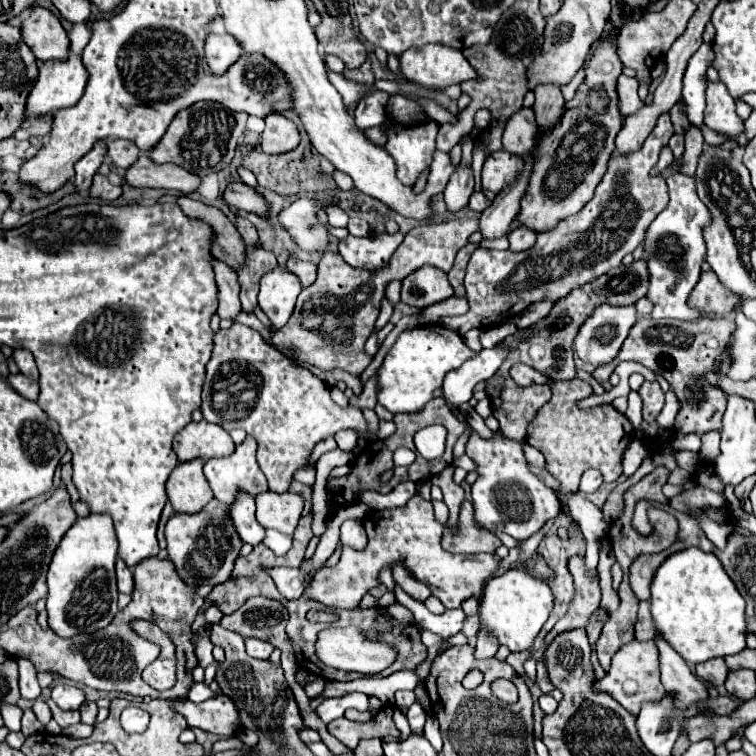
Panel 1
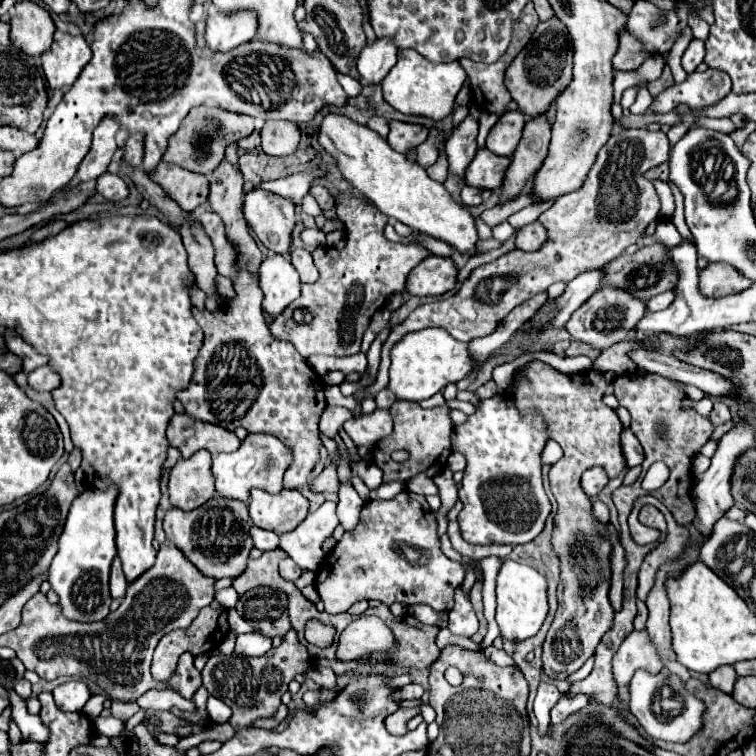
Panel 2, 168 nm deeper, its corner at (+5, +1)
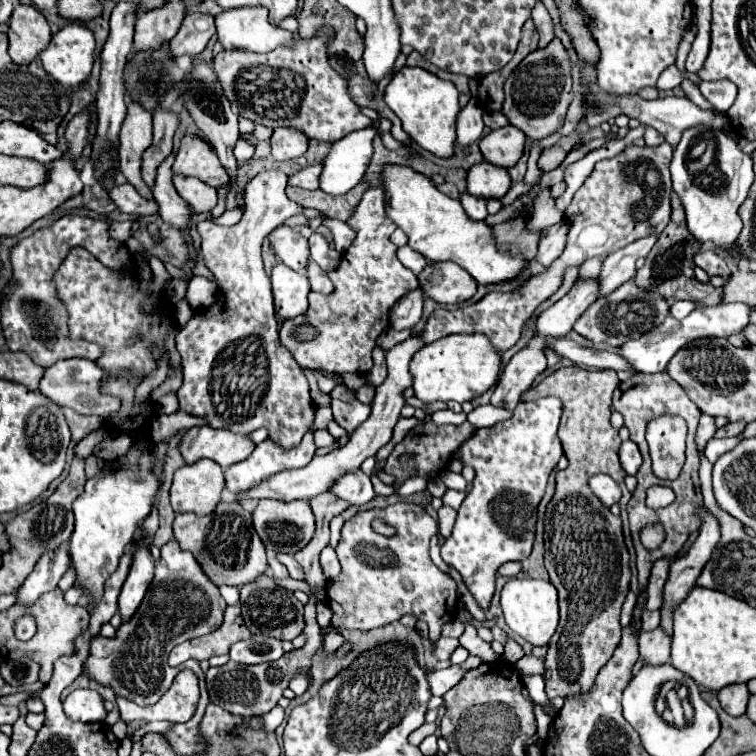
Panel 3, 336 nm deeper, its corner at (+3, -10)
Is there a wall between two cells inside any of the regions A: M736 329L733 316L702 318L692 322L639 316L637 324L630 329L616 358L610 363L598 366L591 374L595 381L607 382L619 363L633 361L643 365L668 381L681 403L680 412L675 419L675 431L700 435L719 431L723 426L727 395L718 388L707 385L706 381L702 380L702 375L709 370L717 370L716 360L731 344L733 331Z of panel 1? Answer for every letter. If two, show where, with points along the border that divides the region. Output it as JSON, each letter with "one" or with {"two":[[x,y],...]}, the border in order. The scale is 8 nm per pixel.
{"A":"one"}

